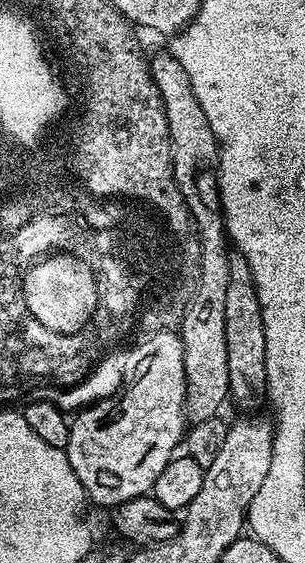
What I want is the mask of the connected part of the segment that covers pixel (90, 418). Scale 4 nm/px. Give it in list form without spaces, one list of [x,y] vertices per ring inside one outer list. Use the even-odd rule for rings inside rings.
[[[175,330],[152,335],[151,342],[139,349],[139,359],[127,371],[126,381],[115,394],[99,399],[81,409],[70,422],[67,456],[74,476],[82,484],[85,495],[100,506],[115,508],[132,498],[143,498],[151,491],[154,480],[170,464],[178,447],[185,441],[186,372],[182,364],[182,340]]]

